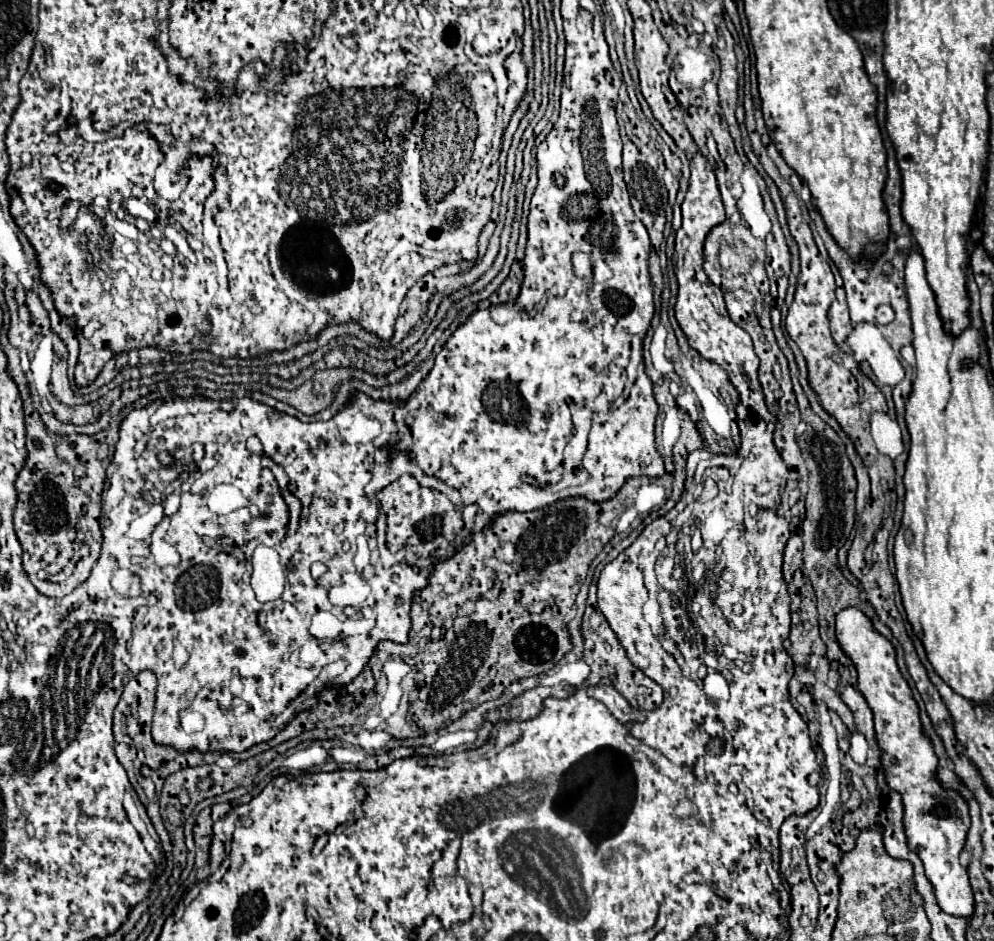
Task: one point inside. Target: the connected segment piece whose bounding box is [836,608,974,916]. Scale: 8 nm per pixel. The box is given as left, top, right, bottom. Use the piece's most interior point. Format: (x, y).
(936, 820)

